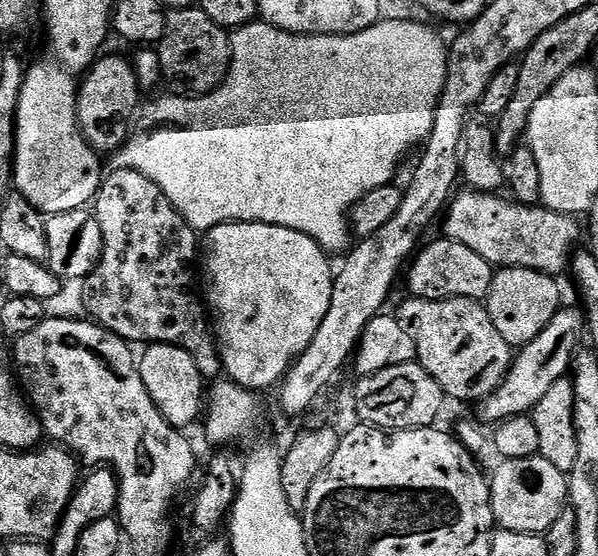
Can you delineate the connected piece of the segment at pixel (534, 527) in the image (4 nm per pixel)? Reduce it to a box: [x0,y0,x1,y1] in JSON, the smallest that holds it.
[489,454,568,536]

